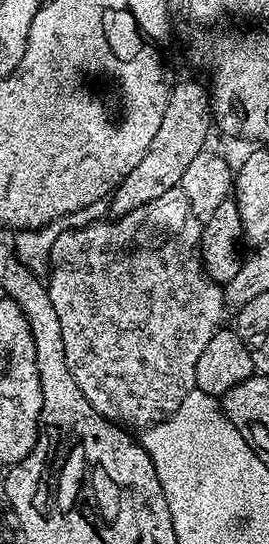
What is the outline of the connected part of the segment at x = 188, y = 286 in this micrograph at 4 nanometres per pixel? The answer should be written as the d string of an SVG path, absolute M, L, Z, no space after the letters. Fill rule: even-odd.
M180 187L163 193L163 197L155 197L143 209L135 209L126 215L118 215L112 221L89 223L86 227L76 227L73 230L64 230L56 236L50 262L47 271L47 286L51 305L55 305L55 314L59 316L59 325L63 329L63 353L67 353L67 369L71 369L71 377L83 389L83 397L91 401L91 405L104 419L111 419L118 425L128 425L130 428L144 429L155 423L162 423L169 419L179 405L183 405L183 397L196 388L195 365L199 362L199 353L207 341L222 326L221 318L227 312L225 293L222 284L210 279L201 264L201 228L202 220L191 209L191 201L187 193L183 193Z

